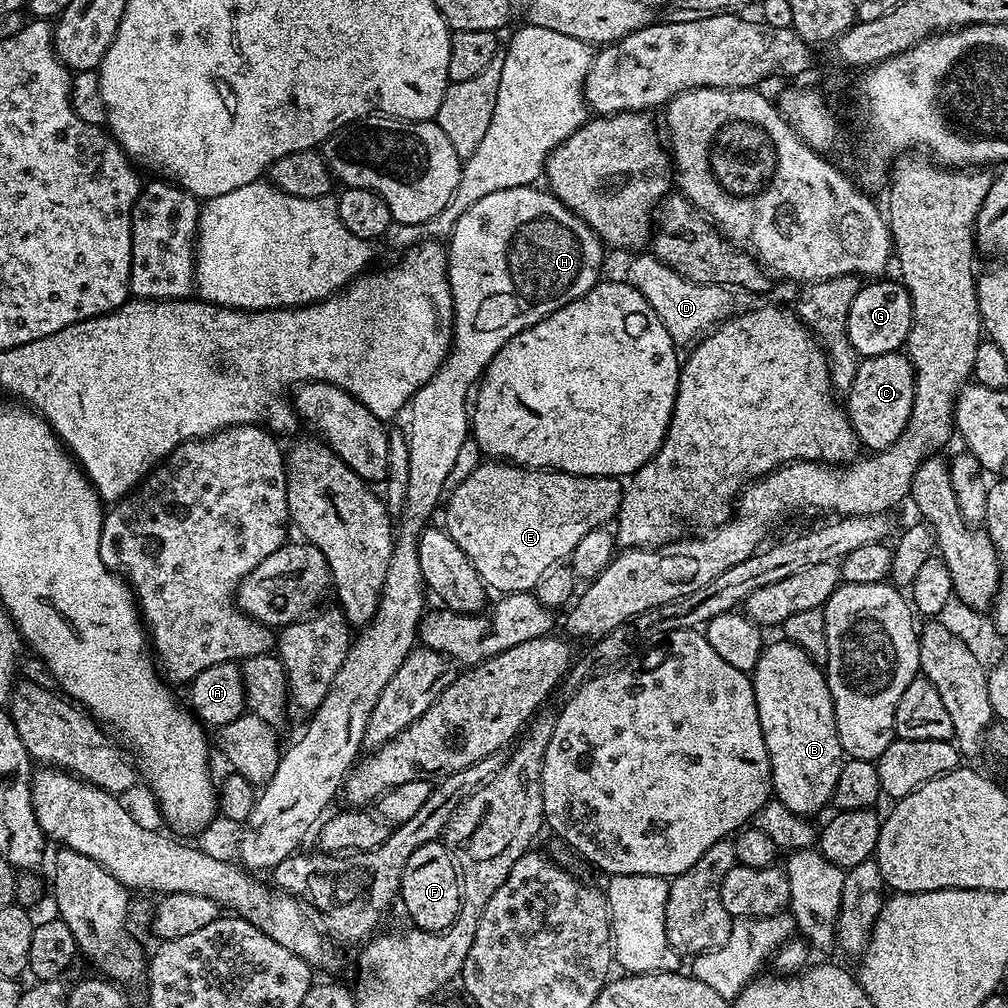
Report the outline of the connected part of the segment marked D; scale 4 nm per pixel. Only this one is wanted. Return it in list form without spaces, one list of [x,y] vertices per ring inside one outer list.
[[[640,254],[628,268],[627,283],[632,284],[650,302],[660,321],[666,326],[670,338],[678,346],[715,327],[726,315],[730,300],[725,287],[714,284],[696,284],[678,274],[669,264],[663,264],[654,254]]]

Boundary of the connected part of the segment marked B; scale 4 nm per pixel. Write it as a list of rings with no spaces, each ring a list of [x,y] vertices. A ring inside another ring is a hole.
[[[780,638],[777,639],[777,644],[770,643],[761,651],[760,656],[757,658],[757,664],[750,675],[752,677],[752,689],[756,695],[756,705],[758,706],[758,718],[762,726],[762,738],[766,742],[766,750],[768,751],[768,761],[772,767],[772,790],[777,801],[780,801],[788,808],[805,818],[811,817],[811,812],[816,812],[825,803],[826,805],[832,799],[832,790],[838,780],[838,774],[842,770],[844,761],[844,748],[840,744],[838,738],[838,730],[836,729],[836,719],[834,718],[834,702],[832,695],[828,689],[828,677],[825,669],[821,665],[816,664],[804,651],[794,644],[788,643],[787,640]]]

